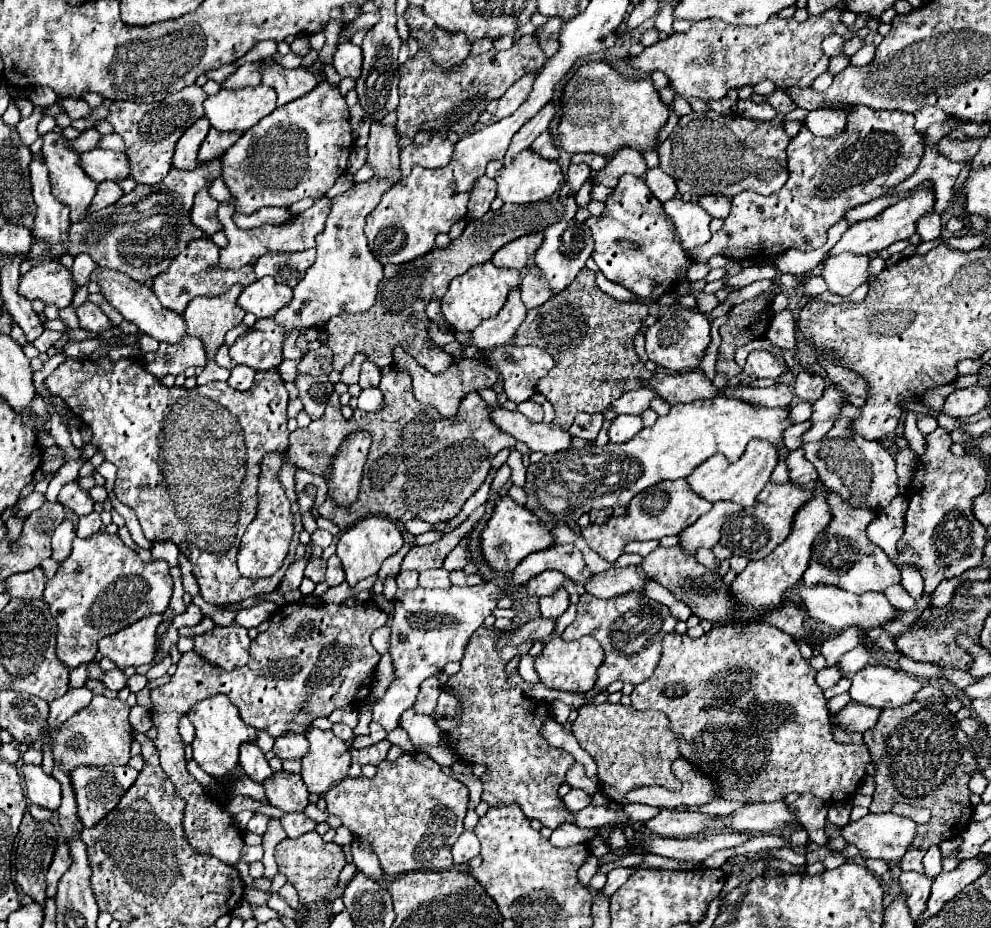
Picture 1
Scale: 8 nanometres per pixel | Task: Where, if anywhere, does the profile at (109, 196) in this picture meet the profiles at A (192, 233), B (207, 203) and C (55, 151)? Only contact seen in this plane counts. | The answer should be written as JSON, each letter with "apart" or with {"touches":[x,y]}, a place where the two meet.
{"A":{"touches":[107,206]},"B":"apart","C":{"touches":[92,199]}}

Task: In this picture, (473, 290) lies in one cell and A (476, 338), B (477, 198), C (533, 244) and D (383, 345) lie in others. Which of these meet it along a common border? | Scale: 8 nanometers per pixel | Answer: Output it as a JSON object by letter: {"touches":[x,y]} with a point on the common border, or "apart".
{"A":{"touches":[498,311]},"B":"apart","C":{"touches":[503,267]},"D":{"touches":[462,274]}}

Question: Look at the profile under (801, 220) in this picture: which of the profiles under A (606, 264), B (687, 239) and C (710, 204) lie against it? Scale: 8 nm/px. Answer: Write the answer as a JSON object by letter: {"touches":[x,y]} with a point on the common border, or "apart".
{"A":{"touches":[688,256]},"B":{"touches":[701,244]},"C":{"touches":[730,208]}}

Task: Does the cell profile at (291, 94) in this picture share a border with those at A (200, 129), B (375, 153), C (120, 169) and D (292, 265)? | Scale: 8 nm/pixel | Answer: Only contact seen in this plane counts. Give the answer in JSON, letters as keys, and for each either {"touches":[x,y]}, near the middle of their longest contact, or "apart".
{"A":"apart","B":"apart","C":"apart","D":"apart"}

